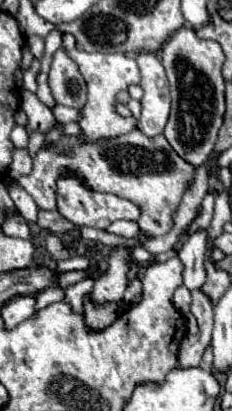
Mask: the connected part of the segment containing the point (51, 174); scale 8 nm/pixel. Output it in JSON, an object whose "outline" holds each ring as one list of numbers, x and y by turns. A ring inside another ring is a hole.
{"outline":[[137,129,119,135,117,139,103,139,101,143,83,143,79,137,61,137,57,143,39,149,33,159,33,171,17,179,17,185,35,199,37,207,55,209,55,181,63,169,71,169,97,191,109,191,137,203,143,209,143,215,137,221,139,229,149,237,161,237,171,231,173,215,195,177,195,167,177,155,165,135,157,135,151,143,151,139]]}

